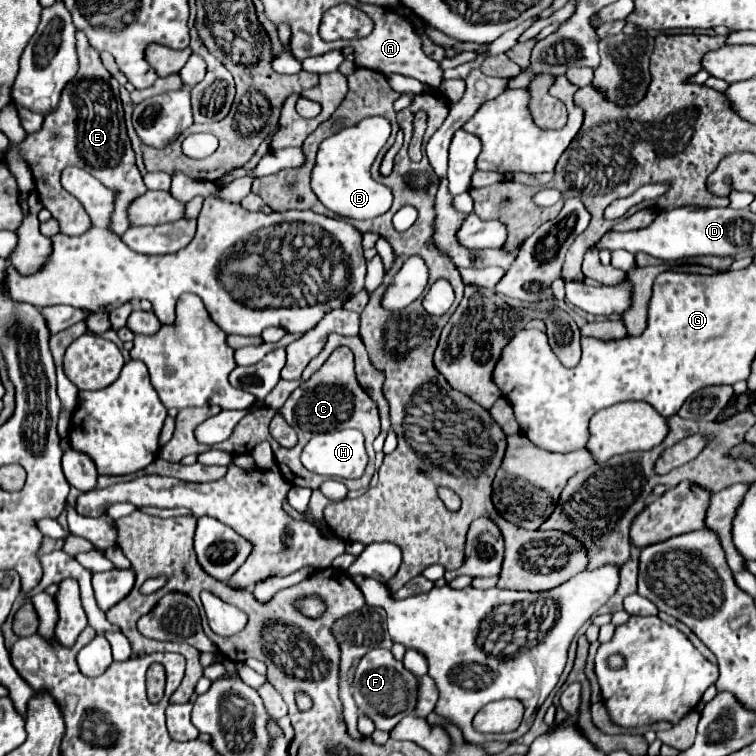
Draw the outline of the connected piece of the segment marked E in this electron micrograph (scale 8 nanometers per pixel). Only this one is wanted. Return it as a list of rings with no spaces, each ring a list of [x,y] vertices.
[[[76,32],[76,50],[80,62],[76,78],[64,86],[56,112],[44,116],[42,128],[38,132],[26,134],[24,142],[18,144],[18,150],[20,156],[28,160],[38,196],[44,208],[48,208],[52,216],[60,222],[62,234],[80,236],[88,232],[88,228],[92,228],[92,220],[82,204],[60,186],[60,172],[66,166],[82,168],[84,162],[84,170],[88,170],[96,180],[114,190],[116,200],[110,230],[122,236],[128,230],[126,208],[136,196],[146,192],[146,186],[138,166],[134,164],[134,150],[130,148],[130,138],[124,126],[124,110],[118,94],[118,82],[102,66],[100,54],[88,44],[84,32]]]

